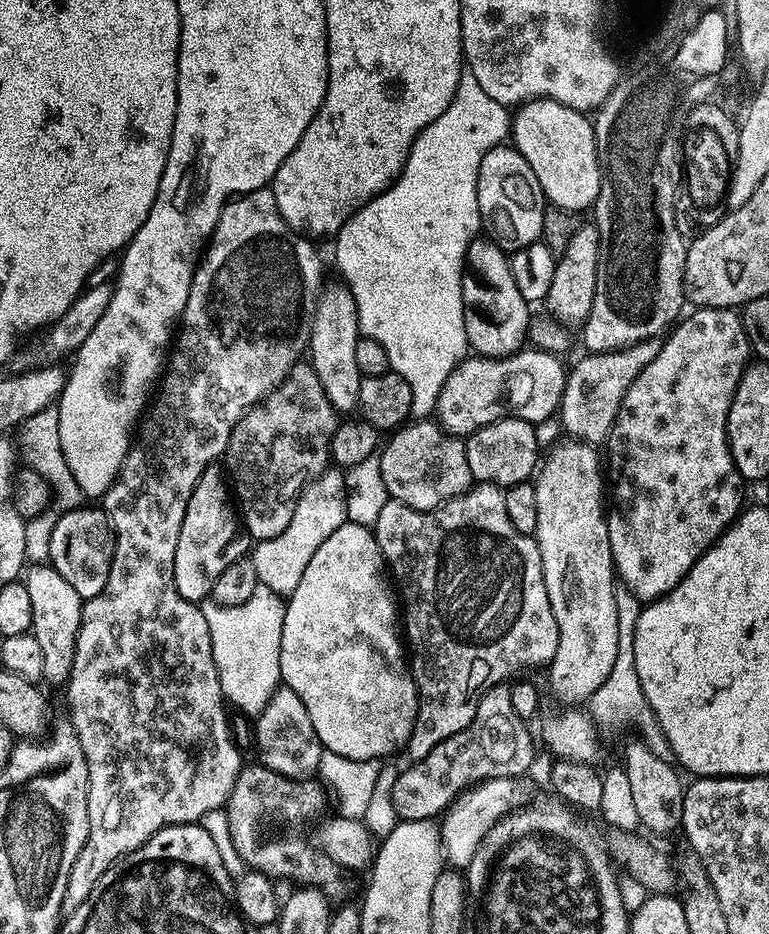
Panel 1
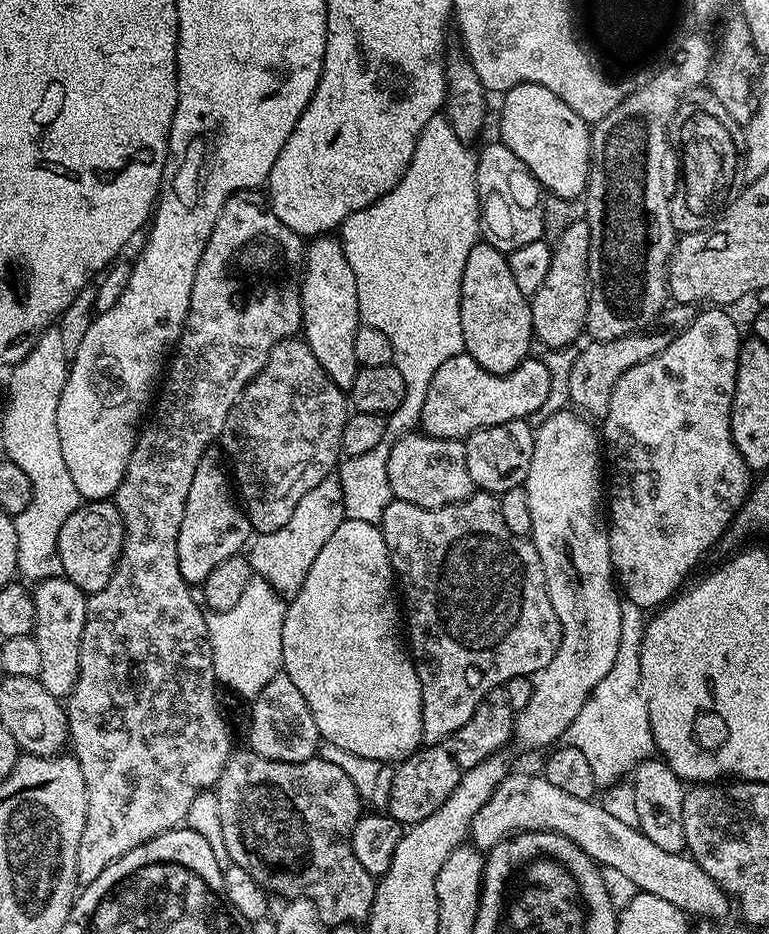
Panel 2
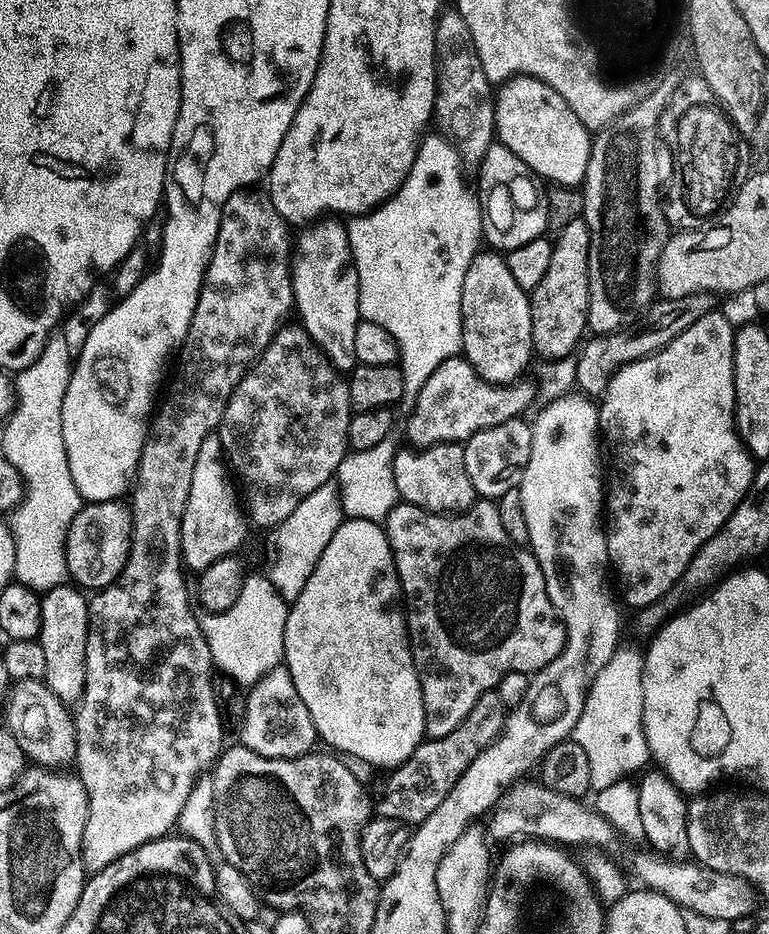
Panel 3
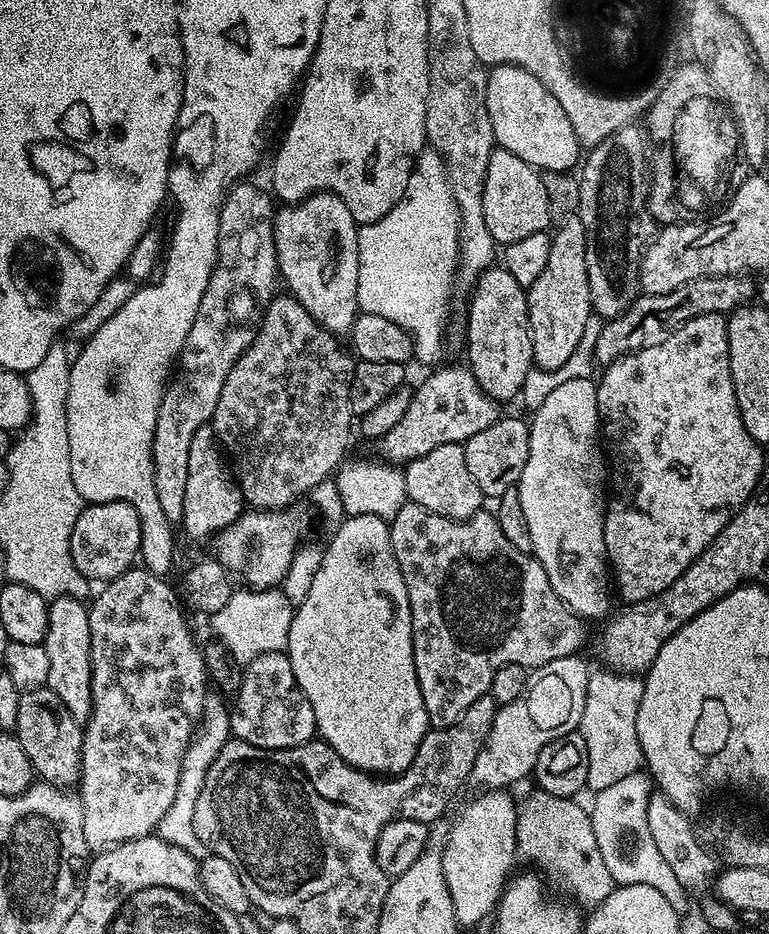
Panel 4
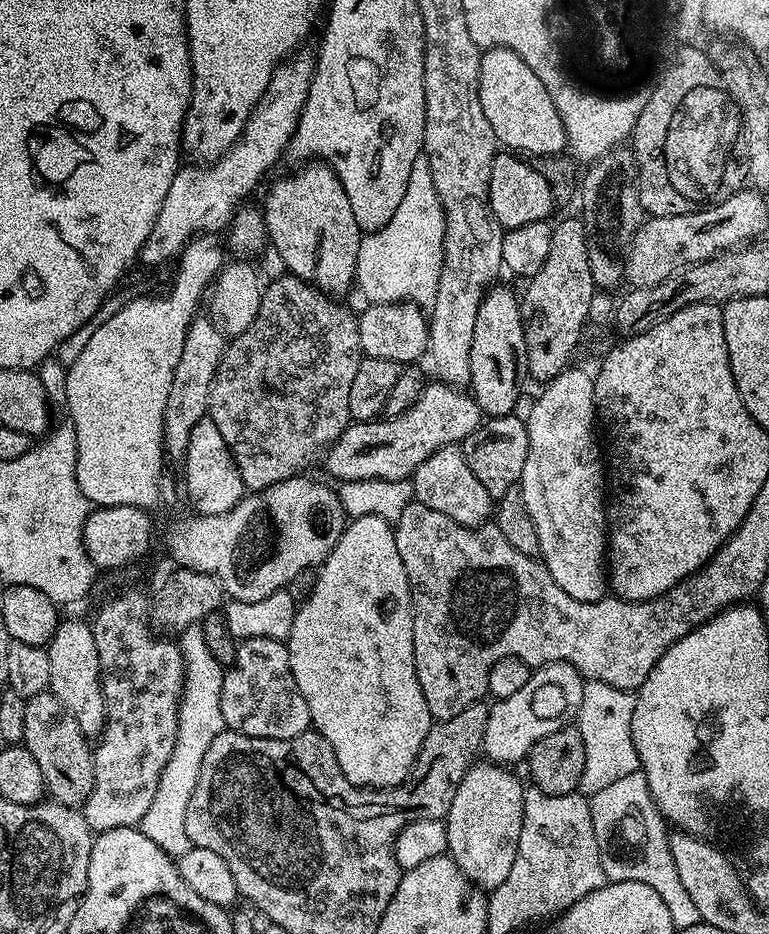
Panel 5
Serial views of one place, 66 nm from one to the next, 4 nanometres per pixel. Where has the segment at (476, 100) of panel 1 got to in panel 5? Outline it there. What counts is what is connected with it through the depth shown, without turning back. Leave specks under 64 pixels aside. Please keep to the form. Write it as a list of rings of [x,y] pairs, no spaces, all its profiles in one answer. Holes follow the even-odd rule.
[[[421,154],[410,170],[410,182],[402,203],[394,210],[394,218],[382,230],[369,232],[358,246],[355,287],[374,304],[411,302],[431,306],[438,294],[438,278],[444,261],[444,211],[434,190],[427,156]]]

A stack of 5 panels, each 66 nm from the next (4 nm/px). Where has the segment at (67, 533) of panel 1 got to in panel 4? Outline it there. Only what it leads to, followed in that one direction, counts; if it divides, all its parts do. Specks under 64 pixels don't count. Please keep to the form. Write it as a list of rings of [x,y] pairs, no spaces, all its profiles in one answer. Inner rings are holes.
[[[102,502],[101,504],[88,504],[78,514],[78,522],[74,522],[74,530],[70,534],[70,554],[74,558],[74,566],[90,582],[107,582],[118,578],[122,573],[137,563],[142,552],[142,529],[140,516],[130,502]]]

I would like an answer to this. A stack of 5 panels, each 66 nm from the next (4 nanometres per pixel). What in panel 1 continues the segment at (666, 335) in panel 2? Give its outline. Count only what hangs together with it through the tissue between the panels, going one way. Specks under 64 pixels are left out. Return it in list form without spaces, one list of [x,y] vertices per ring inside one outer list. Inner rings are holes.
[[[653,338],[613,352],[588,352],[573,368],[571,365],[558,409],[558,420],[564,423],[567,435],[582,440],[585,444],[603,445],[618,418],[626,390],[630,388],[634,378],[638,378],[638,374],[646,370],[646,366],[658,354],[660,345],[661,341]]]

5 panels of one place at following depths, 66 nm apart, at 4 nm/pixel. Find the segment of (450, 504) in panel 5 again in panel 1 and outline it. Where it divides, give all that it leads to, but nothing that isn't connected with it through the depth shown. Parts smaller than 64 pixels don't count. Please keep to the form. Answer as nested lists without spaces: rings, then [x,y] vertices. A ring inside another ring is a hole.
[[[431,419],[408,422],[395,429],[389,436],[392,437],[389,440],[387,437],[378,455],[381,462],[382,479],[391,499],[402,502],[419,512],[429,512],[430,509],[437,508],[439,504],[444,504],[447,500],[464,495],[469,488],[473,487],[470,462],[466,462],[465,441],[461,437],[452,435],[451,432],[445,432],[439,423]]]

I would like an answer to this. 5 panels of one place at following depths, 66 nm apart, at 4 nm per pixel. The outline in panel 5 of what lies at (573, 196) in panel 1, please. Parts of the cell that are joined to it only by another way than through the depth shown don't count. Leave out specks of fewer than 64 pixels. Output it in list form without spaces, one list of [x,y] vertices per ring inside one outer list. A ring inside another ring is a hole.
[[[489,48],[481,55],[480,101],[490,130],[494,130],[497,141],[505,149],[528,158],[554,156],[565,151],[566,130],[550,94],[546,94],[546,86],[538,82],[538,74],[514,50]]]

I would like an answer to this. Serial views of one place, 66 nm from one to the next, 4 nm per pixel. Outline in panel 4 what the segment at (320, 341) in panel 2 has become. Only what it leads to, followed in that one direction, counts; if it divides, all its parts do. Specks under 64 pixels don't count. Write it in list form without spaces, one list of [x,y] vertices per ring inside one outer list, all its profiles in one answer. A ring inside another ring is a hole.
[[[313,192],[299,201],[275,209],[274,246],[280,267],[279,279],[288,283],[287,291],[295,300],[302,302],[310,315],[327,332],[333,334],[351,333],[352,323],[358,315],[356,295],[358,294],[358,234],[360,229],[346,202],[333,192]]]

